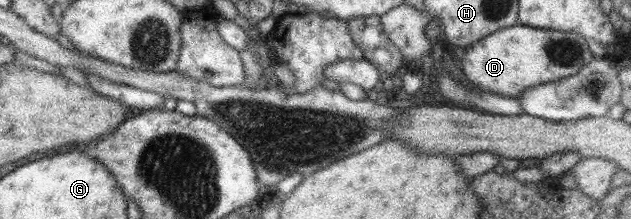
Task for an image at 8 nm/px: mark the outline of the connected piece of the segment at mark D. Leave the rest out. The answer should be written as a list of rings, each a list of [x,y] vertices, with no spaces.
[[[521,24],[501,28],[476,41],[465,48],[465,54],[459,59],[463,76],[479,90],[490,91],[507,98],[517,99],[528,88],[557,79],[563,80],[566,76],[575,74],[579,68],[583,68],[583,64],[591,62],[594,58],[585,39],[577,33],[530,28]]]

